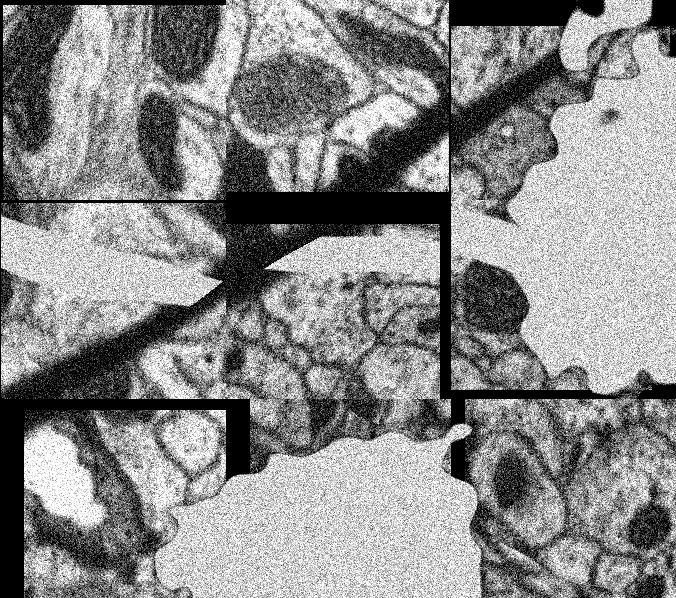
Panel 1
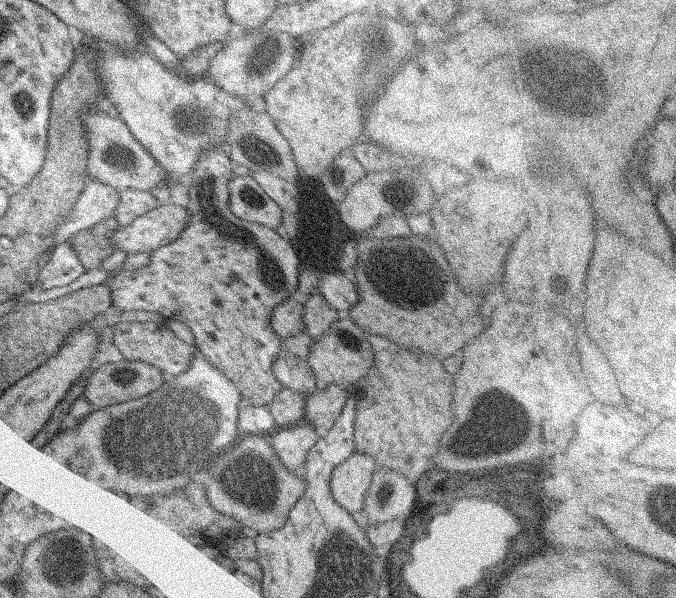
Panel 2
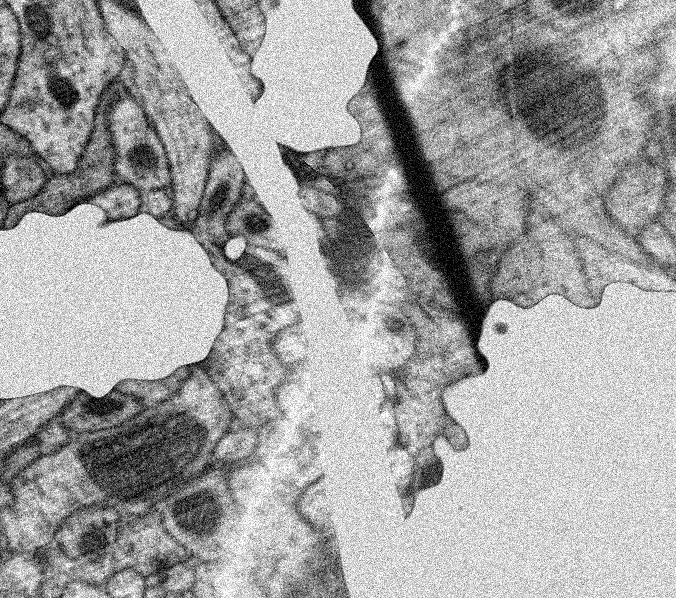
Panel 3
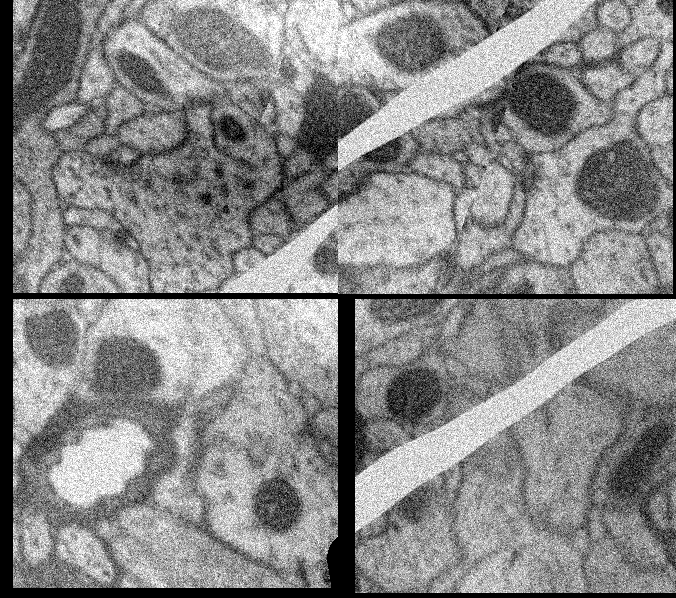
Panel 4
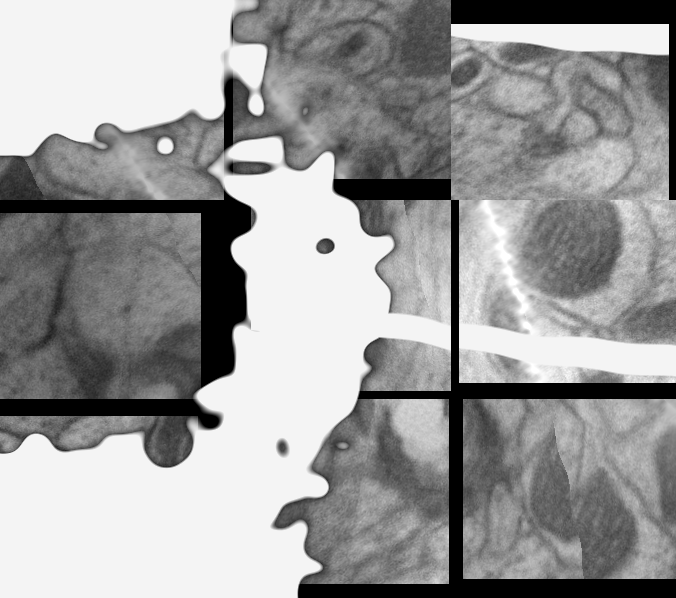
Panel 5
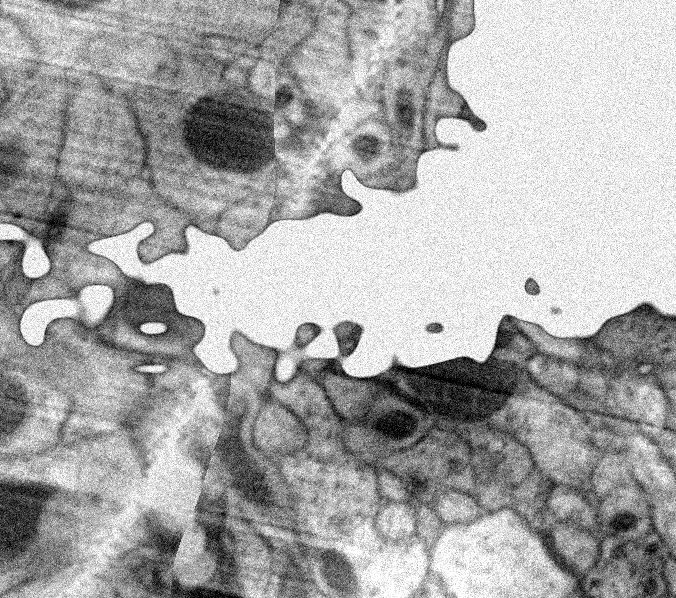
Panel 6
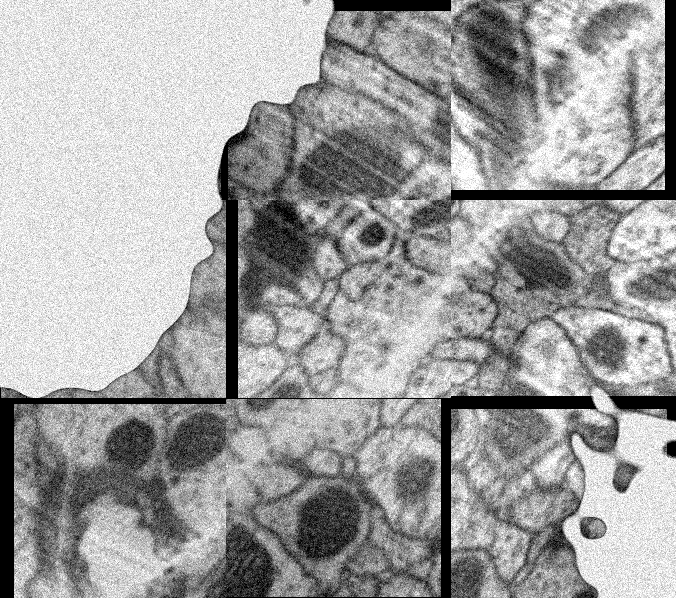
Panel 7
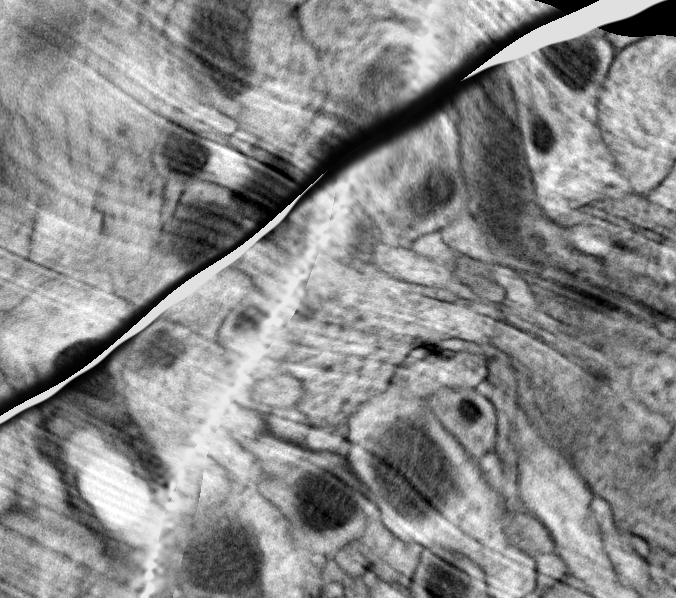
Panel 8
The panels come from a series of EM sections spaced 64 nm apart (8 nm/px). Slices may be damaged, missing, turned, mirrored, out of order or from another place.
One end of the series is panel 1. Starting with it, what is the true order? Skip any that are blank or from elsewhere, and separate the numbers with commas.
1, 5, 7, 4, 8, 2, 3, 6

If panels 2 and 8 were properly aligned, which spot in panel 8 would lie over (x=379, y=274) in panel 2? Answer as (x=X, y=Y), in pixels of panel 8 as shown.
(x=221, y=231)

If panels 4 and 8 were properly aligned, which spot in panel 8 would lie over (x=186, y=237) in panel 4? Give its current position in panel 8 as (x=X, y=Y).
(x=353, y=335)

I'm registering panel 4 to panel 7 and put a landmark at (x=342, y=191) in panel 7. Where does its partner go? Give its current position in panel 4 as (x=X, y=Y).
(x=251, y=78)

